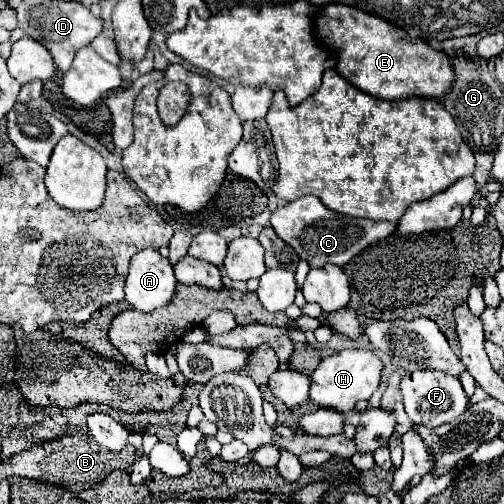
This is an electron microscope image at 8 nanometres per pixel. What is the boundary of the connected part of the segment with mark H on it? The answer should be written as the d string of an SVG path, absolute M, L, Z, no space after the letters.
M341 350L333 356L327 356L311 374L311 402L319 408L333 408L345 416L355 408L359 400L369 400L375 388L379 386L383 364L369 350Z

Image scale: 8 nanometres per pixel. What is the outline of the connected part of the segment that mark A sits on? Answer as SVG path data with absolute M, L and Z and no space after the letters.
M141 250L129 262L125 280L125 302L139 312L153 312L165 306L175 294L175 276L167 258L157 250Z

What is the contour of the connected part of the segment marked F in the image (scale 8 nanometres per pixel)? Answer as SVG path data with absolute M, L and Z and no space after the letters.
M417 370L401 378L400 389L405 410L413 424L425 424L427 428L437 428L445 422L451 422L461 412L465 412L469 398L459 382L459 378L449 376L447 372L437 370Z

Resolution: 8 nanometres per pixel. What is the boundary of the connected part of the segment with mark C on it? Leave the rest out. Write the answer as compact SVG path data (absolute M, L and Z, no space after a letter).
M301 196L299 200L293 200L281 208L277 208L271 214L271 226L275 234L285 240L289 246L295 248L295 252L309 262L309 266L345 266L355 254L359 254L369 244L383 240L385 236L391 236L395 232L395 222L373 222L367 218L351 218L343 214L335 214L327 206L319 202L317 196Z

